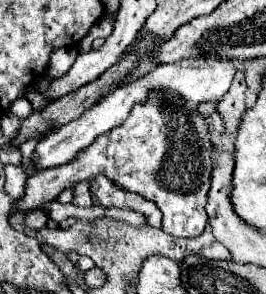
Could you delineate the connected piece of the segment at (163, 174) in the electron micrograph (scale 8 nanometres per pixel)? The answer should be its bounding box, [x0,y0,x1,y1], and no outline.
[17,93,211,237]

